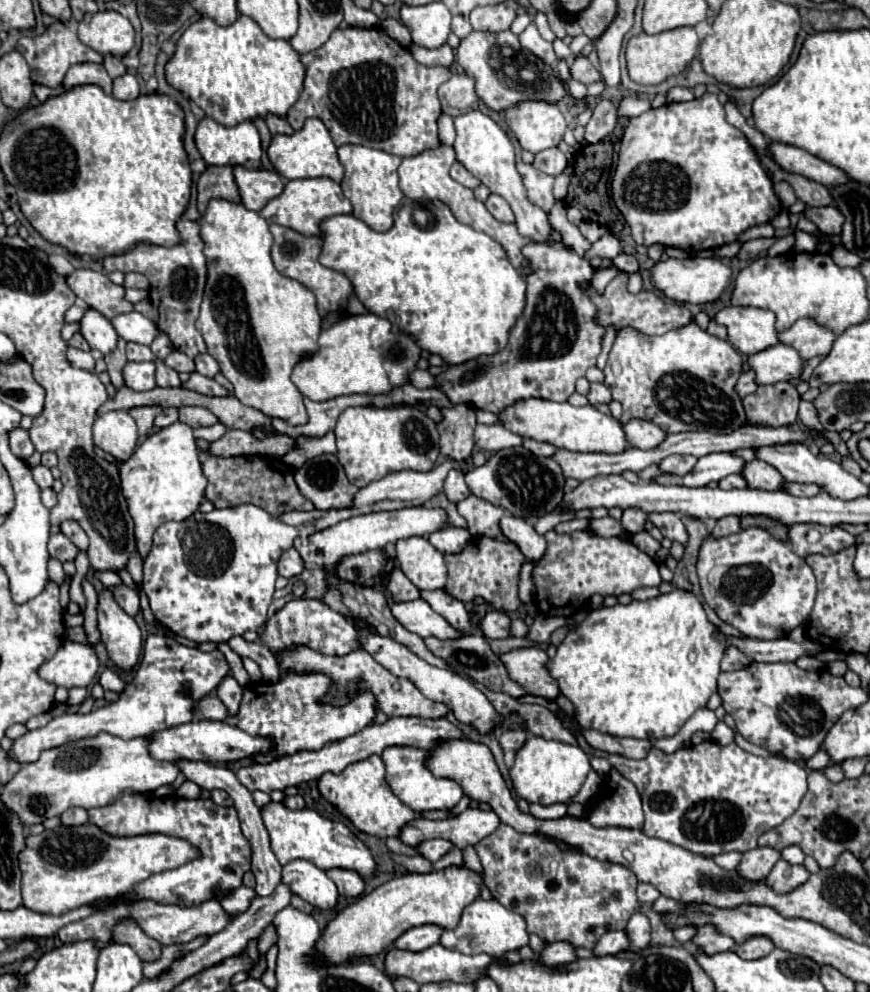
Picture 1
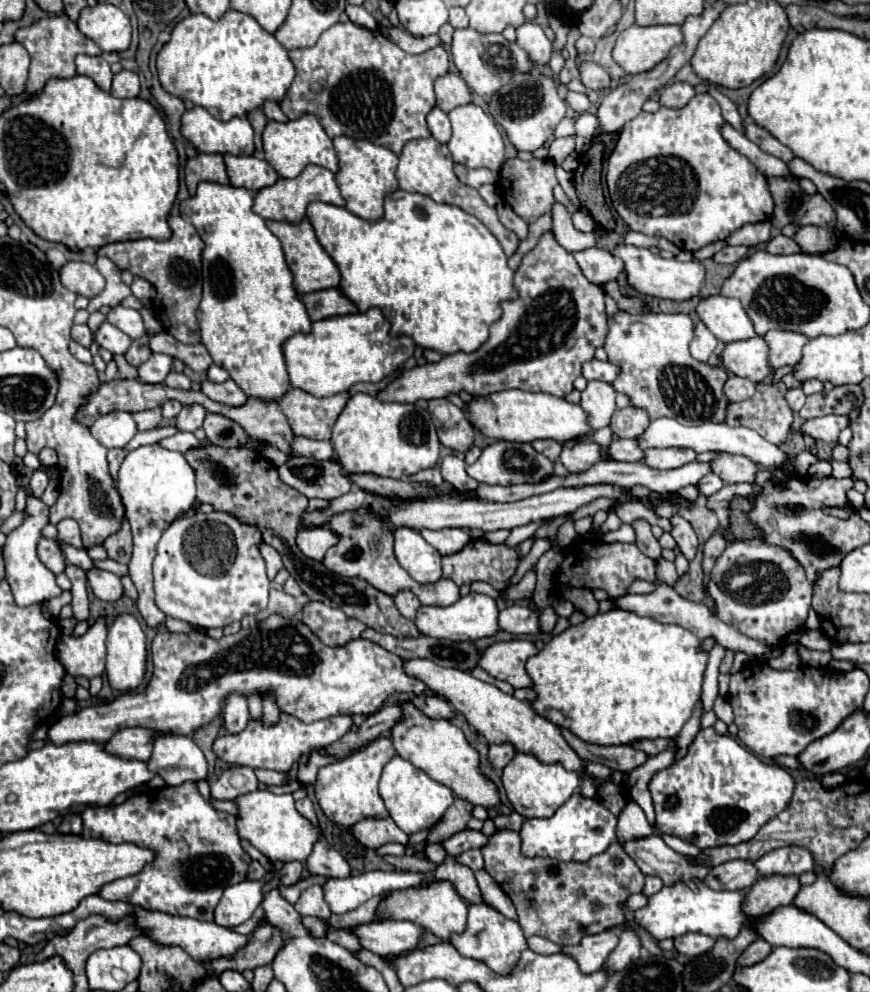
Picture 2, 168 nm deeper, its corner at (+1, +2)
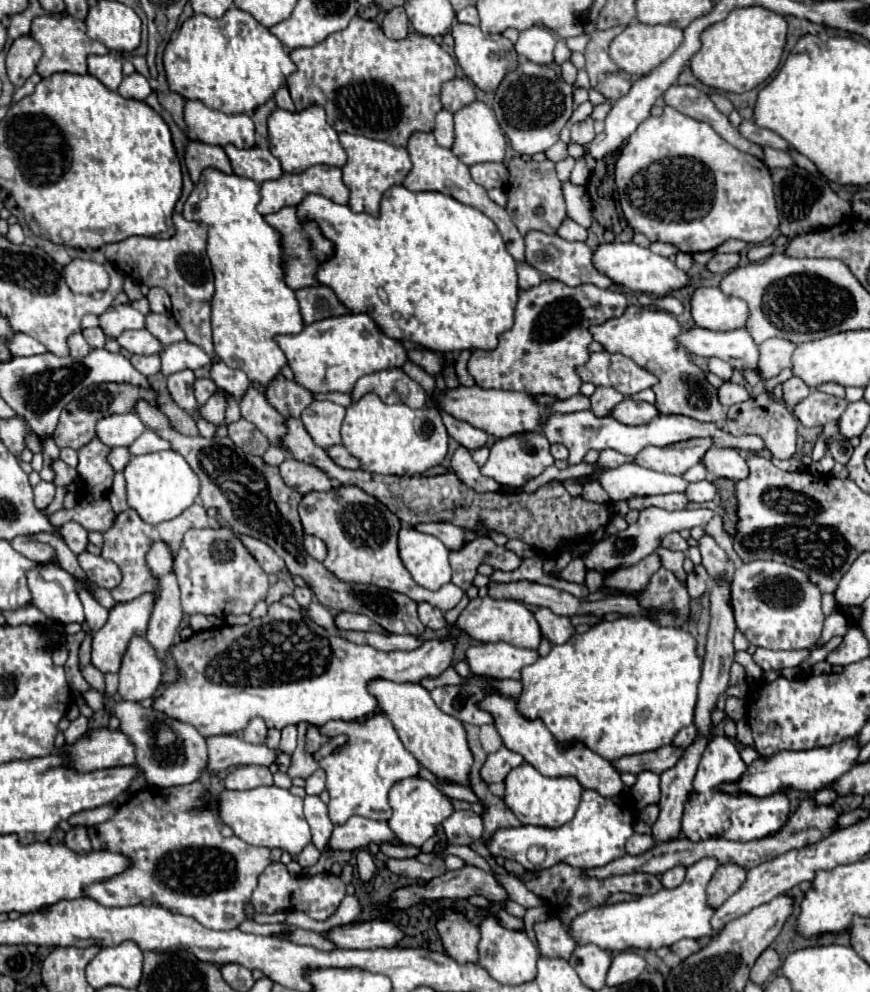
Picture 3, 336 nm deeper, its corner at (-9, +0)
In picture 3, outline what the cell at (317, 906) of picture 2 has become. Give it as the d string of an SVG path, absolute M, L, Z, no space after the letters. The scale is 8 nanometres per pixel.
M272 862L258 876L258 886L252 892L252 908L254 912L260 912L260 914L298 910L298 912L308 914L314 920L326 920L338 910L344 896L346 896L346 884L330 872L316 874L316 876L292 876L286 864Z

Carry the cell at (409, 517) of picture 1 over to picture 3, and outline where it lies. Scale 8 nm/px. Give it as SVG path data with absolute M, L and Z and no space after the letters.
M306 536L306 538L304 538L304 548L306 548L306 552L308 552L314 560L318 560L318 562L322 562L322 560L326 558L326 554L328 554L324 542L320 542L320 538L312 538L312 536Z

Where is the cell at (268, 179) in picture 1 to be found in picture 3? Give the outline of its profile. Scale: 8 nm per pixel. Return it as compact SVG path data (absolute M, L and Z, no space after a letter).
M226 144L224 152L228 154L232 162L232 170L238 176L252 178L258 184L266 180L276 180L282 176L280 160L274 158L268 148L260 148L260 146L236 148L232 144Z

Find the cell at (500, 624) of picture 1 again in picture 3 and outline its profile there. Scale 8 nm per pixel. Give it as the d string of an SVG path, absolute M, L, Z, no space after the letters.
M538 608L534 614L536 614L536 620L540 622L542 634L552 644L564 644L566 640L572 638L574 626L570 622L570 616L556 615L548 608Z

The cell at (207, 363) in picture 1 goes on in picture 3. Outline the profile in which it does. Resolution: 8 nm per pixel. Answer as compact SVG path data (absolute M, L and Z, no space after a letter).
M148 314L146 328L152 334L156 334L156 338L160 338L160 342L164 342L164 346L184 340L184 330L176 324L174 316L168 316L168 314Z

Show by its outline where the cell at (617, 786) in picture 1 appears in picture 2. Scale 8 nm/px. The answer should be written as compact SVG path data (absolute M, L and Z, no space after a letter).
M628 800L624 810L618 814L618 826L616 826L618 842L626 842L632 838L644 838L650 834L654 834L654 828L648 824L642 808L638 808L634 800Z

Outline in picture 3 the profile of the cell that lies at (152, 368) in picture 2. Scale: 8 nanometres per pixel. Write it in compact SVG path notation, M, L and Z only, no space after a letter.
M182 340L182 342L174 342L170 346L164 348L164 354L162 356L162 374L164 376L170 376L174 372L180 372L184 368L190 368L190 370L196 370L196 368L202 368L202 366L210 366L212 364L212 354L206 354L200 346L188 342L188 340Z

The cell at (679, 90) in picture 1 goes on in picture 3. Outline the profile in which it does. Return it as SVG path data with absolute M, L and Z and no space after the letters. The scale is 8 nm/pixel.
M674 84L664 92L664 102L672 108L676 108L678 112L700 120L700 122L708 122L726 142L730 142L732 146L736 146L742 152L748 152L756 158L764 158L764 152L760 146L748 142L746 138L742 138L738 134L738 128L734 128L728 118L714 106L714 102L708 98L706 92L694 88L694 86L680 86Z

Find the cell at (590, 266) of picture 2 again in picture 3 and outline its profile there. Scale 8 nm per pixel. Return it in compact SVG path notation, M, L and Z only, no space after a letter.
M528 232L524 240L526 240L526 262L534 266L542 274L542 278L560 280L568 286L580 286L580 284L594 284L598 288L612 286L612 280L592 266L592 250L584 242L568 242L556 234L548 236L540 232Z

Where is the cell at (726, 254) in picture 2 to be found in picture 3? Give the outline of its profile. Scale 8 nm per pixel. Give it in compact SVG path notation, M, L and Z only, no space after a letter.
M716 254L716 256L706 264L706 268L708 268L710 272L716 272L716 274L726 274L726 272L730 272L732 268L738 266L738 260L740 260L738 254Z

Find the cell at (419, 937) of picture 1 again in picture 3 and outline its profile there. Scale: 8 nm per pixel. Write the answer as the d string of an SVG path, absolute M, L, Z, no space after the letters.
M384 920L350 922L326 932L336 948L394 948L402 940L402 930Z

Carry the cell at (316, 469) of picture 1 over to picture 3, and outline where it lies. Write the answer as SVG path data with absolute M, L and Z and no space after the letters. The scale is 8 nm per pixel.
M286 458L280 466L280 476L284 480L286 486L298 490L302 496L312 492L312 490L330 490L332 488L332 480L316 466L294 460L294 458Z

